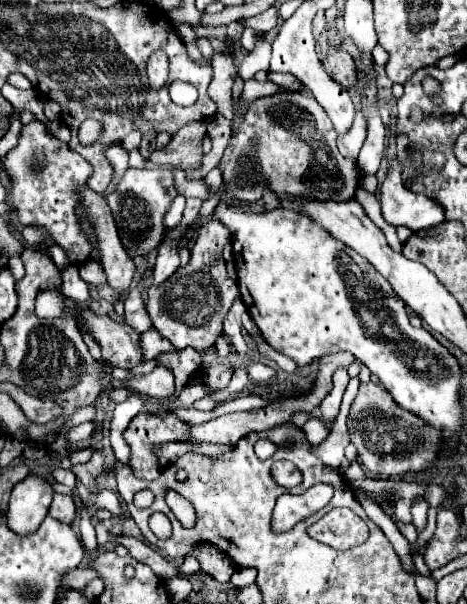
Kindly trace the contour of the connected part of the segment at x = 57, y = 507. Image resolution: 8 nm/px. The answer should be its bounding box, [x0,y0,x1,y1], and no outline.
[49,495,77,525]

